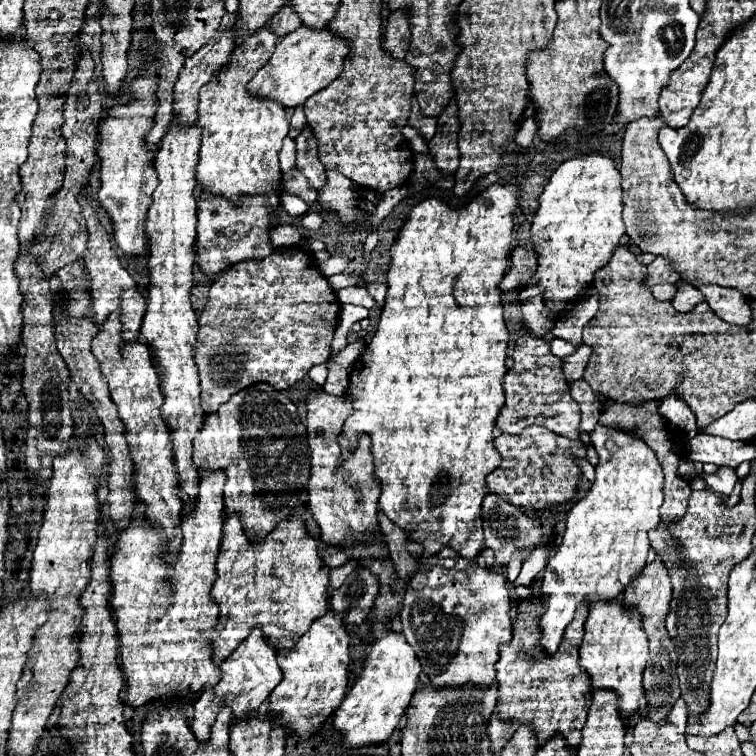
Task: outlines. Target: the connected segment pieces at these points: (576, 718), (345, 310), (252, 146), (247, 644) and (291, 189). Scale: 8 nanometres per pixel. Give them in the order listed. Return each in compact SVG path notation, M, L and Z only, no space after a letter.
M540 591L532 597L514 601L516 617L512 621L514 633L510 643L500 645L500 659L496 663L496 681L498 681L498 705L490 717L488 737L492 741L492 749L500 751L508 737L520 725L532 725L538 735L538 745L552 735L562 731L568 737L568 743L576 749L580 745L580 729L584 727L588 705L590 705L590 677L580 667L578 645L584 633L584 621L588 615L588 605L576 609L576 617L564 631L564 639L554 655L546 653L540 645L542 629L540 617L546 611L546 601L540 599Z
M342 305L340 321L338 321L338 329L336 329L332 347L338 347L338 349L344 347L344 345L348 343L346 335L348 335L348 331L350 331L350 327L352 327L356 321L364 319L364 317L368 317L368 309L364 309L364 307L356 307L356 305Z
M270 25L254 31L244 43L238 43L228 59L216 73L216 77L200 89L198 101L198 121L204 127L198 181L200 185L214 193L238 201L238 195L264 193L270 197L270 207L280 207L280 165L278 151L284 137L288 135L288 121L284 107L268 97L254 97L248 93L246 85L254 77L256 69L268 61L272 49L276 47L278 35Z
M262 625L252 627L250 635L238 645L238 649L220 661L220 673L222 673L220 683L212 689L204 689L202 695L198 697L198 701L194 703L192 731L202 741L206 741L210 737L210 727L214 725L218 709L222 705L232 707L234 717L242 717L244 713L256 711L262 705L262 701L266 701L270 697L272 689L280 683L282 673L280 673L280 667L276 663L276 649L272 647L268 637L264 635Z
M292 173L292 177L290 177L290 181L284 183L284 189L286 189L288 193L296 193L296 195L302 197L308 205L314 205L316 199L318 199L318 193L312 191L312 187L310 187L304 179L294 179L294 173Z

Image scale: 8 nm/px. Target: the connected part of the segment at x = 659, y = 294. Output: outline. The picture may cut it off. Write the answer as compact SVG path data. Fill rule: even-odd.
M668 283L652 287L652 294L657 301L671 301L675 297L676 292L677 287Z

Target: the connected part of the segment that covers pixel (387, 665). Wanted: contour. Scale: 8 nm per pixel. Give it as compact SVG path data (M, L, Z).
M388 629L388 633L384 633L382 637L370 641L362 667L336 711L334 727L344 733L344 745L364 747L388 741L392 731L398 727L400 715L406 711L412 693L416 691L420 671L420 661L402 633Z

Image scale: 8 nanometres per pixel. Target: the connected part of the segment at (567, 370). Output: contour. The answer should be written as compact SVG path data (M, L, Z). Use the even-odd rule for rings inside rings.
M586 345L586 349L578 349L574 355L564 357L564 375L568 384L583 378L584 367L592 355L592 349Z

